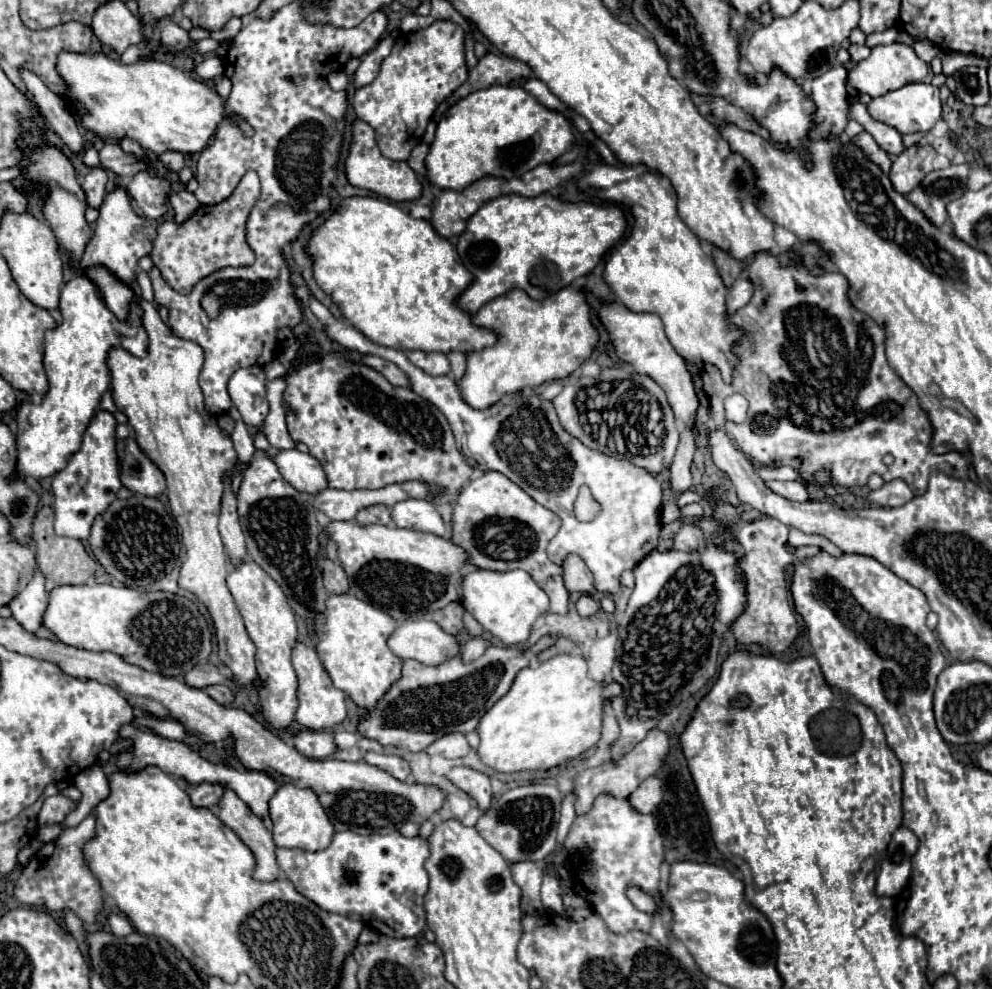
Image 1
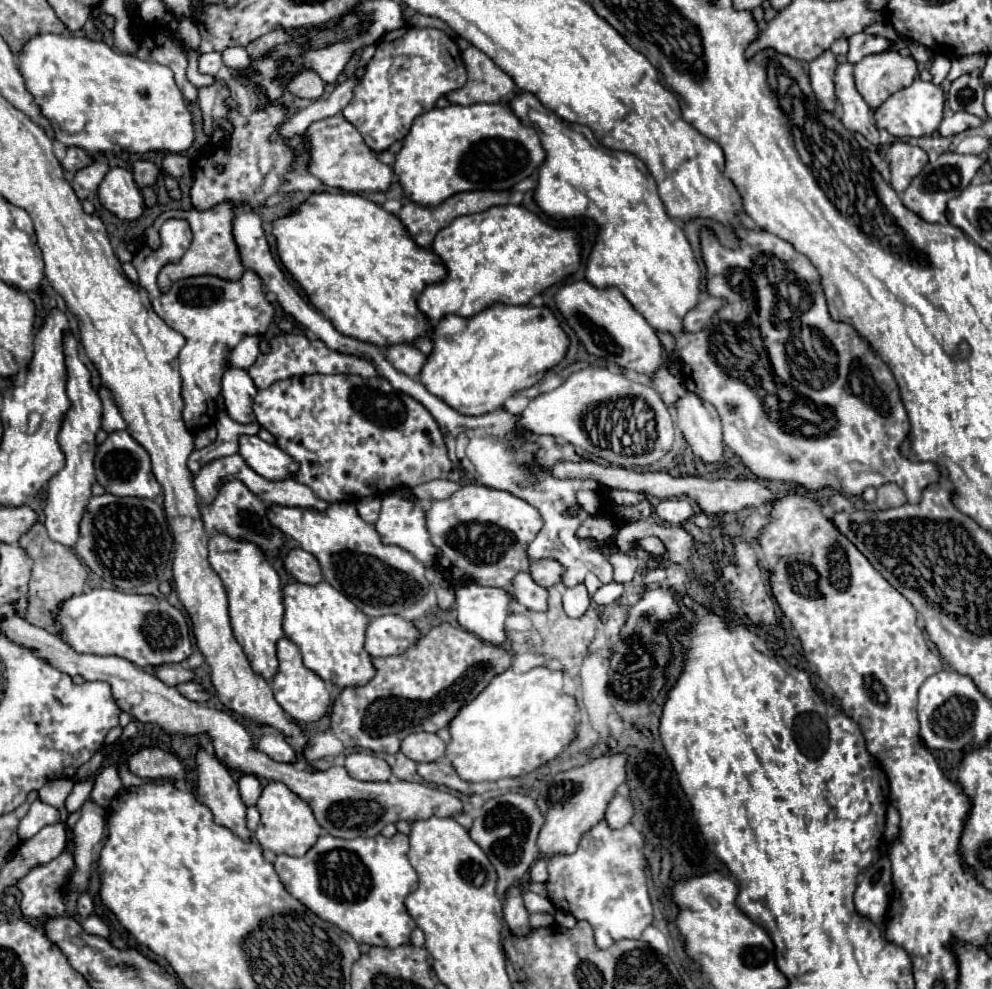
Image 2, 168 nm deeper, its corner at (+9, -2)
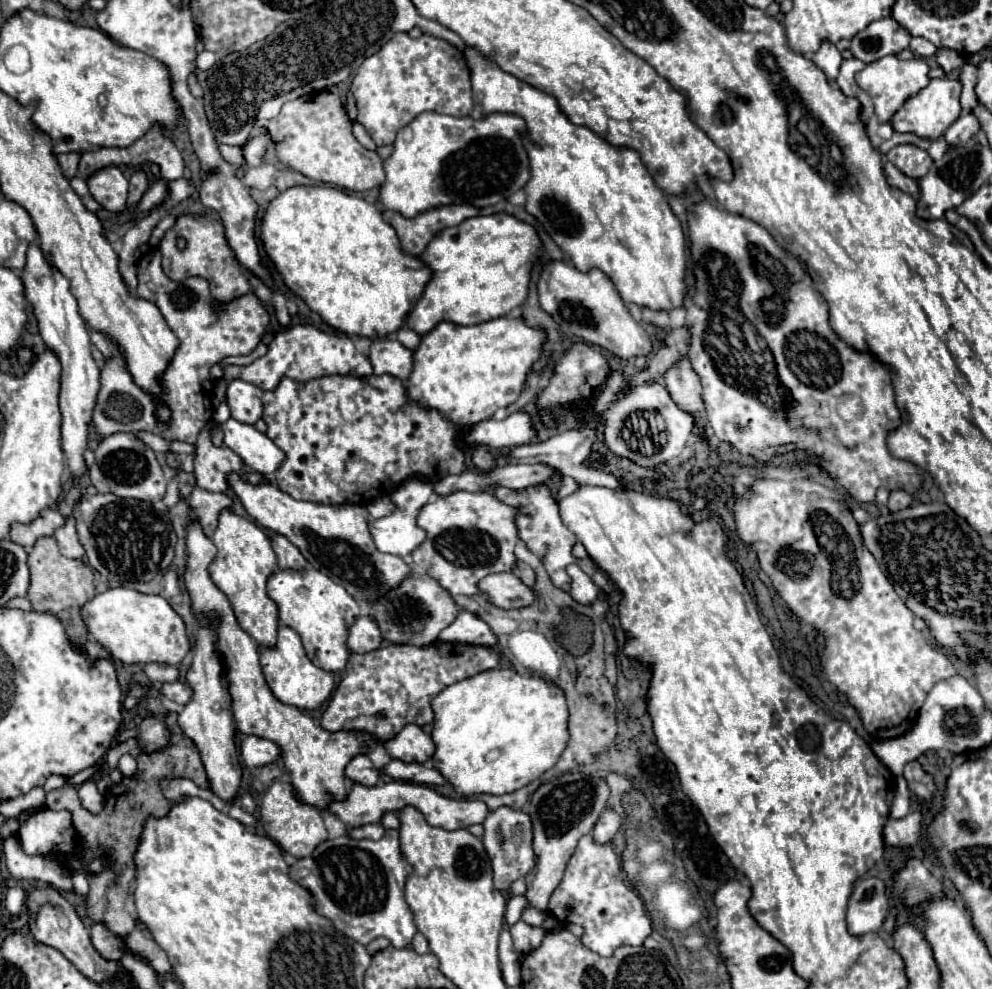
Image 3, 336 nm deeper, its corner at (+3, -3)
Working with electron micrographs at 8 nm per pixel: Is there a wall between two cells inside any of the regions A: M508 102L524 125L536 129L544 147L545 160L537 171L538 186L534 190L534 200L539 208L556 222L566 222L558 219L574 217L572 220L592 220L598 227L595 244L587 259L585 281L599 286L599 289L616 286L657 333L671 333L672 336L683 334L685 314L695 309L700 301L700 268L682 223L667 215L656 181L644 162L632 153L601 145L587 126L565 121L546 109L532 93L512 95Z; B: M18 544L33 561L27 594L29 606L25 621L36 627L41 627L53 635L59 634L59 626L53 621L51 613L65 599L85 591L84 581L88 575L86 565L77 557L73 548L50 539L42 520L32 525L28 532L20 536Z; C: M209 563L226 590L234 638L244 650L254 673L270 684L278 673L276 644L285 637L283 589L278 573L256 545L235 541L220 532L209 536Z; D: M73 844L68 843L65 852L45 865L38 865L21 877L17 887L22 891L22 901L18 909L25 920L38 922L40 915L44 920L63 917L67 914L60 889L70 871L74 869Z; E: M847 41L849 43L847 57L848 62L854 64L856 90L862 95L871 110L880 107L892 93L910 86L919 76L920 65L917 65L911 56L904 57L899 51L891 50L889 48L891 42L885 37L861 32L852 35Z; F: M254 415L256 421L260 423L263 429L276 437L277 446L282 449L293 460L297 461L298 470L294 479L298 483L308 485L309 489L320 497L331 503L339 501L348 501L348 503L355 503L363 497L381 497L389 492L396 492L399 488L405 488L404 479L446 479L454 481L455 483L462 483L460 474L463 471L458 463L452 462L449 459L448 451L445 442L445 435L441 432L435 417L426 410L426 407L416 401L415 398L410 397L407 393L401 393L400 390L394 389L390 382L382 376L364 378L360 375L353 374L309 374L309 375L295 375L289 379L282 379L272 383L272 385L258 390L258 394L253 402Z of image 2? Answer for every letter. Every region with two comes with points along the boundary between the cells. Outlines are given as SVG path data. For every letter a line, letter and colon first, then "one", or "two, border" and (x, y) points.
A: one
B: one
C: one
D: one
E: two, border (889, 49), (867, 54), (854, 64)
F: one

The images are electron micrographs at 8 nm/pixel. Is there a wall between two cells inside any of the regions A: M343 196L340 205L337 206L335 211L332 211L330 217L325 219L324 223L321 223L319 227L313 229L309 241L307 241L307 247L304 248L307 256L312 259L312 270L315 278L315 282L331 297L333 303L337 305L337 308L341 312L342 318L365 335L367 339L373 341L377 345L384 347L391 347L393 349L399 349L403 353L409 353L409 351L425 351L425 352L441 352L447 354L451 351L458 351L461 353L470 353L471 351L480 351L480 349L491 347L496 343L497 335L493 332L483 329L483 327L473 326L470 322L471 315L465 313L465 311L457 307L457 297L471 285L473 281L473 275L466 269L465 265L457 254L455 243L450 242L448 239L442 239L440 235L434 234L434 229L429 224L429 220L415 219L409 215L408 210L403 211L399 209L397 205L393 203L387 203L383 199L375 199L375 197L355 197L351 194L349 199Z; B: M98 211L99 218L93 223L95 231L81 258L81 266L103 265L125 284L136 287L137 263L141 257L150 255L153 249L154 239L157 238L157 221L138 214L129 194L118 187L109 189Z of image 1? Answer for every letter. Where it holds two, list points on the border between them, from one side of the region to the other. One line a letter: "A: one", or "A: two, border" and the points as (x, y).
A: one
B: one

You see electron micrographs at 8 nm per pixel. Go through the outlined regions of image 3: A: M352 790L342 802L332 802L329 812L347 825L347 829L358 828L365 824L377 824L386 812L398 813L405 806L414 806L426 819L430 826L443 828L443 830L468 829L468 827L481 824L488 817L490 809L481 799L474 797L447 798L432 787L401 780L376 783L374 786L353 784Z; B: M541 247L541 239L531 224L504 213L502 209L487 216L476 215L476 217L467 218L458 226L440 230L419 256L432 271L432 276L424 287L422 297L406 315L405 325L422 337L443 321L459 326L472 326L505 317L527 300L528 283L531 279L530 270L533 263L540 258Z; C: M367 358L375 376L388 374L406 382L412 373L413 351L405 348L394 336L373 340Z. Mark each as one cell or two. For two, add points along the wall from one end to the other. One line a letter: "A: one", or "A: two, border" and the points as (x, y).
A: one
B: one
C: one

